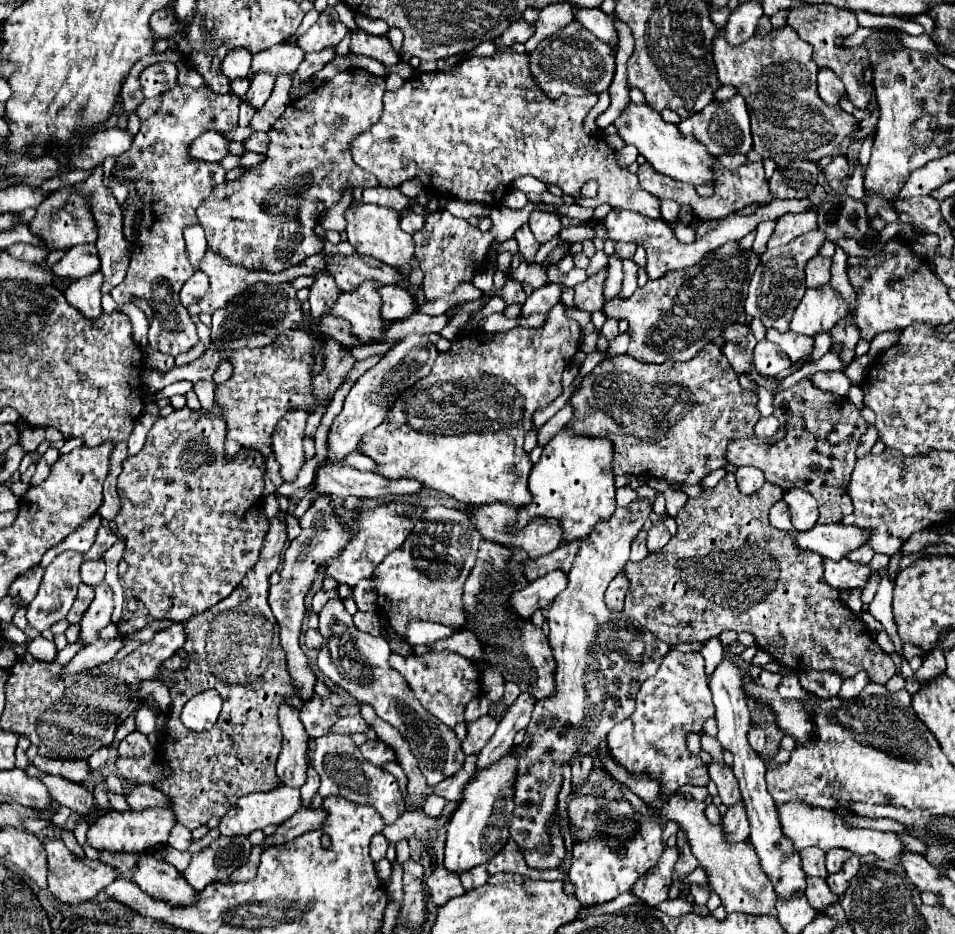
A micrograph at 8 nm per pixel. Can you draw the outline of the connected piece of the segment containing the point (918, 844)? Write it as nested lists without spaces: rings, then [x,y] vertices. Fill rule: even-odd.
[[[897,834],[897,836],[903,842],[906,850],[909,850],[911,852],[915,852],[915,853],[918,853],[921,855],[925,855],[927,848],[926,848],[925,842],[923,842],[923,840],[913,838],[912,836],[908,835],[908,834]]]

